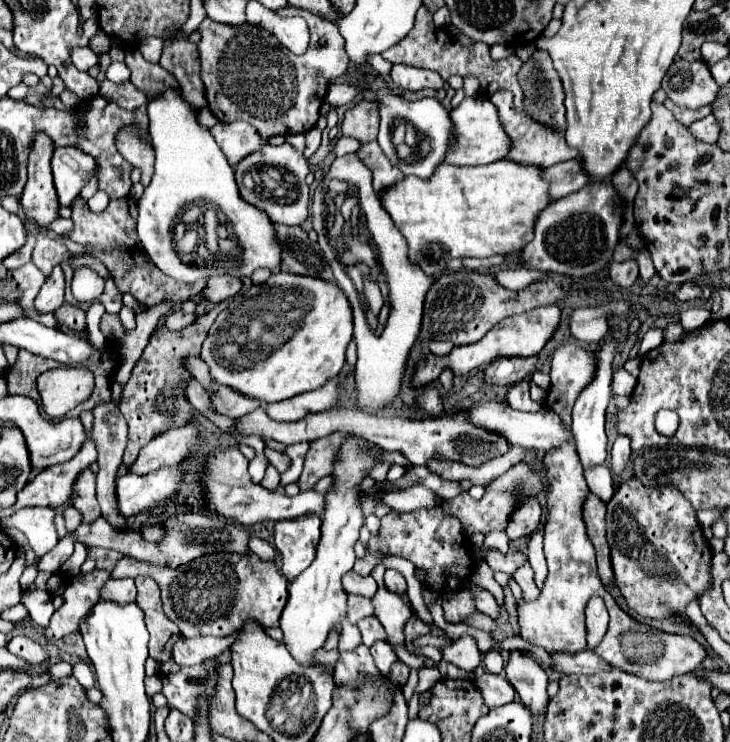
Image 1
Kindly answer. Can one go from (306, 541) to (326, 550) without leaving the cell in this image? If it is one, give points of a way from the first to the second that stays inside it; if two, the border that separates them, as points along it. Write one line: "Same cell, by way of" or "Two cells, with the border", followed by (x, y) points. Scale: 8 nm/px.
Two cells, with the border (288, 584), (291, 584), (313, 563), (316, 557), (318, 542), (321, 540), (321, 518)

